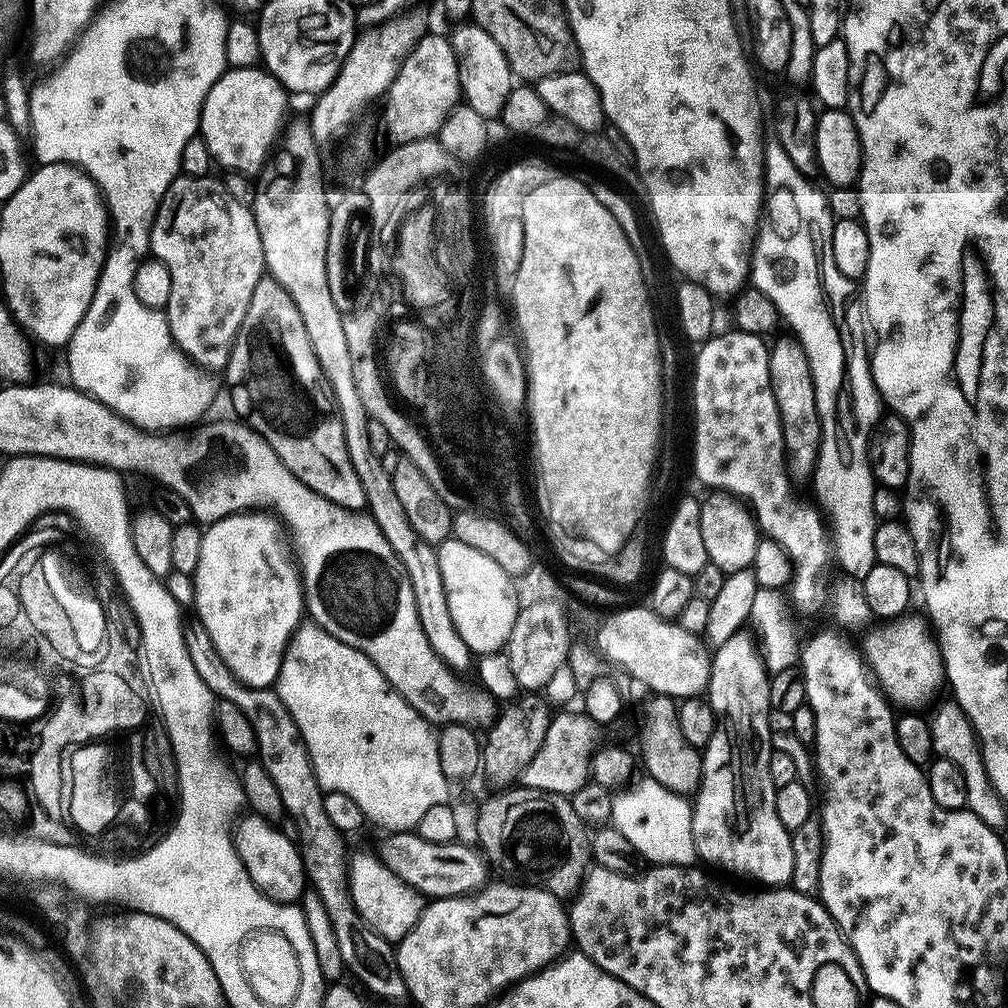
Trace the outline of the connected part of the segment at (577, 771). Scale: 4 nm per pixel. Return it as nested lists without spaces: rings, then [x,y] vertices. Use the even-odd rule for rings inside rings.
[[[564,710],[561,716],[553,715],[548,722],[546,730],[546,738],[542,742],[542,746],[538,750],[538,754],[534,754],[531,762],[524,767],[522,777],[523,787],[526,788],[541,788],[544,792],[559,792],[561,794],[571,794],[577,792],[583,784],[589,783],[590,773],[594,768],[594,753],[597,751],[596,745],[596,729],[597,725],[589,720],[583,714],[568,712],[572,710]]]

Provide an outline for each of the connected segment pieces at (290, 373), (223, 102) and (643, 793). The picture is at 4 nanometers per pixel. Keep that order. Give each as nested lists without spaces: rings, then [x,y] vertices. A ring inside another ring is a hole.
[[[262,278],[258,282],[258,286],[254,286],[254,298],[250,298],[250,306],[246,310],[246,318],[242,318],[242,326],[238,330],[235,340],[232,341],[232,353],[228,355],[228,367],[226,369],[226,384],[252,384],[252,388],[250,388],[250,392],[248,392],[248,410],[246,410],[246,415],[244,415],[243,419],[246,421],[248,427],[254,429],[263,440],[268,437],[268,434],[274,434],[274,438],[272,438],[268,445],[274,450],[274,454],[278,454],[278,458],[282,458],[282,462],[302,481],[303,484],[310,486],[310,490],[322,494],[322,498],[326,498],[331,504],[337,504],[343,508],[351,508],[353,510],[360,510],[365,507],[362,482],[358,482],[358,474],[354,472],[354,466],[352,465],[350,454],[346,448],[342,418],[337,408],[336,398],[332,393],[332,387],[327,377],[324,376],[324,370],[316,357],[314,346],[310,344],[310,334],[306,332],[302,314],[294,302],[294,298],[291,297],[290,293],[283,285],[273,278]],[[248,342],[250,342],[250,350],[252,350],[252,364],[248,364],[244,378],[234,380],[234,370],[240,370],[240,364],[246,360]]]
[[[263,67],[228,68],[218,82],[210,86],[200,111],[199,135],[203,136],[210,154],[221,169],[242,172],[255,177],[255,172],[264,164],[272,142],[277,141],[280,118],[290,99],[283,84]]]
[[[644,779],[633,792],[617,795],[612,801],[611,823],[626,834],[630,846],[640,852],[645,861],[653,865],[679,864],[692,866],[697,863],[696,843],[692,833],[693,805],[683,796],[666,790],[657,780]]]

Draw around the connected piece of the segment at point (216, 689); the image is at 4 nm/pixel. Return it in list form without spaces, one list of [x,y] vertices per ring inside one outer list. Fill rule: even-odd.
[[[195,618],[183,621],[182,642],[186,644],[186,655],[194,666],[198,678],[210,686],[210,690],[220,700],[229,700],[250,718],[250,726],[254,726],[254,738],[258,763],[270,774],[274,786],[278,786],[278,795],[282,798],[285,813],[291,817],[294,826],[298,826],[298,844],[300,857],[304,863],[304,874],[311,891],[322,898],[322,906],[326,906],[326,914],[330,916],[330,926],[334,928],[334,938],[338,942],[338,951],[342,953],[345,969],[356,980],[364,978],[364,984],[378,996],[394,1000],[404,996],[406,989],[399,975],[391,971],[379,972],[380,951],[386,947],[385,941],[371,931],[363,918],[358,914],[352,897],[352,887],[348,881],[350,875],[350,852],[344,849],[345,833],[337,829],[326,816],[323,806],[325,793],[312,769],[312,760],[300,736],[298,726],[286,710],[279,696],[266,694],[265,689],[251,688],[241,682],[222,662],[214,642],[210,642],[210,634],[206,634],[206,626]]]

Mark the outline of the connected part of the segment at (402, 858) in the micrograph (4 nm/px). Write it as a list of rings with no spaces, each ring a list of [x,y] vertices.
[[[412,830],[388,832],[385,837],[378,850],[379,860],[394,874],[398,874],[402,882],[406,882],[425,897],[462,896],[479,889],[485,883],[483,858],[474,849],[460,844],[461,842],[426,842],[426,838],[417,836]]]

